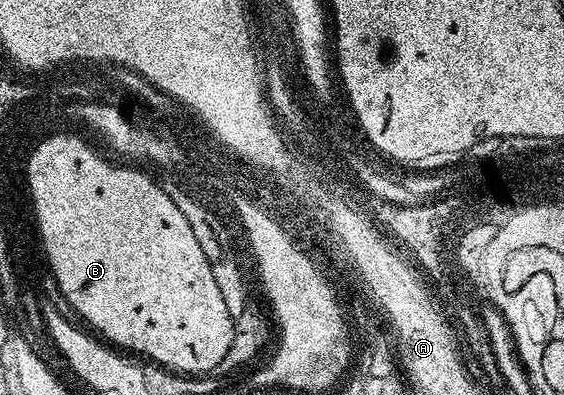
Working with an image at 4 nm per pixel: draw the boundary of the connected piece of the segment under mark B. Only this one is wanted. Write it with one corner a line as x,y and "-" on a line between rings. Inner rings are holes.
52,142
36,153
36,162
31,165
31,181
32,188
38,195
39,217
44,222
46,232
44,250
48,250
48,255
54,260
54,267
49,270
52,278
58,283
63,298
95,328
90,327
99,337
105,338
111,345
122,350
131,348
132,351
139,352
139,357
178,374
206,374
206,360
220,360
228,354
233,342
233,337
228,336
228,325
232,319
228,308
224,306
224,297
216,287
216,278
212,278
212,266
208,258
204,258
204,250
200,250
200,242
196,242
196,234
188,218
184,218
174,197
164,191
161,183
157,179
146,180
145,174
134,168
117,168
115,164
95,160
91,145
82,147
77,142

